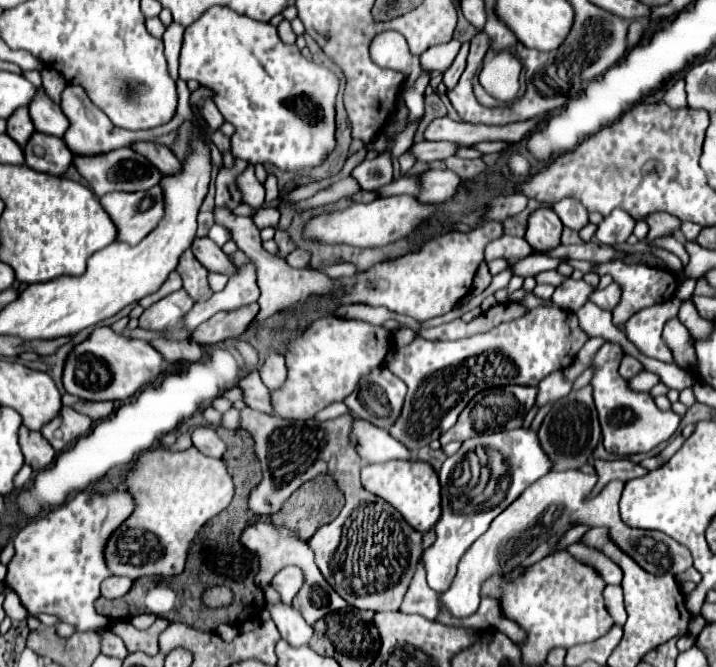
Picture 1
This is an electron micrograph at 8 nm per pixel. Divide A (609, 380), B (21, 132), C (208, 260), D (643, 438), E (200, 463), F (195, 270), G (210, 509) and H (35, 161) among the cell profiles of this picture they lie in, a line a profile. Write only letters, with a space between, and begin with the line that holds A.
A D
B
C
E G
F
H

